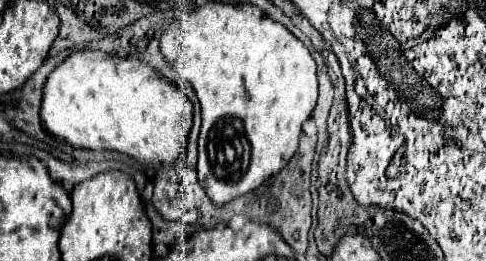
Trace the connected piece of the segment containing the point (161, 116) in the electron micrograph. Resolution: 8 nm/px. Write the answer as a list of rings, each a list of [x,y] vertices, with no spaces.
[[[70,51],[70,55],[50,73],[42,91],[42,125],[48,133],[82,149],[110,149],[126,153],[142,163],[180,163],[188,131],[192,127],[192,103],[186,95],[154,67],[142,59],[118,57],[104,51]]]

